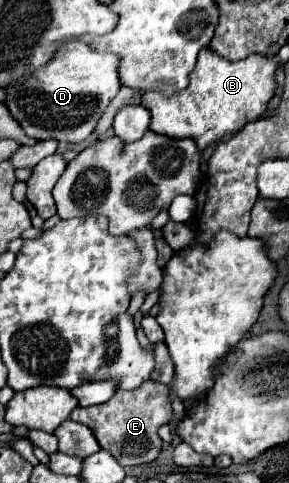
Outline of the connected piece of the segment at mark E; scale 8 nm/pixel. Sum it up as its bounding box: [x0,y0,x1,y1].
[70,380,172,466]

